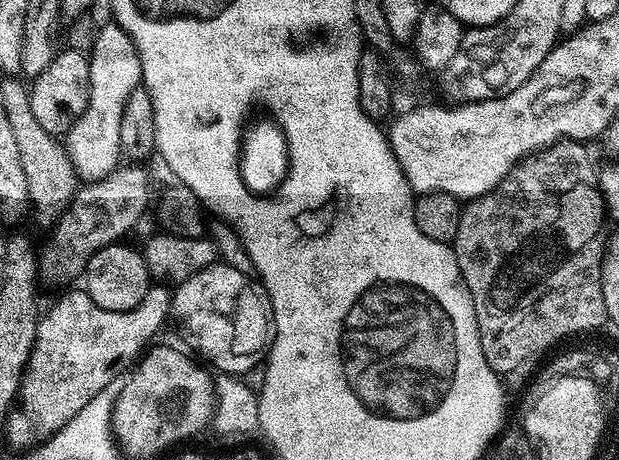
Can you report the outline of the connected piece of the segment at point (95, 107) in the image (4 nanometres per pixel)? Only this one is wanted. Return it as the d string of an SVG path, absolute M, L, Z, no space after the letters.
M117 22L102 23L97 30L95 46L89 58L89 108L69 128L63 143L80 179L85 182L107 178L122 163L119 122L127 97L142 83L141 55L133 37Z

